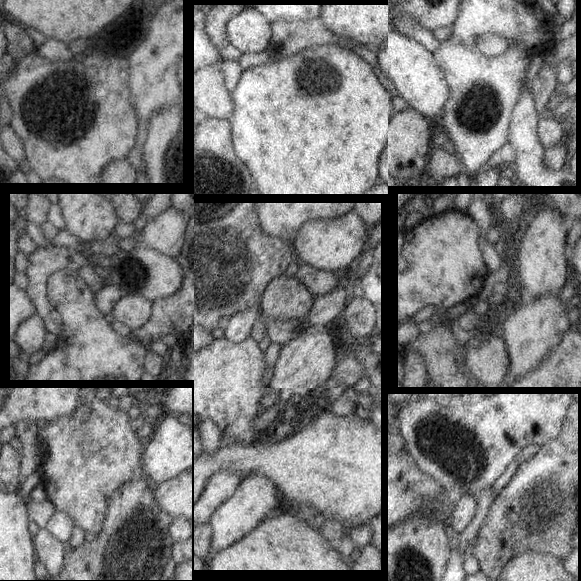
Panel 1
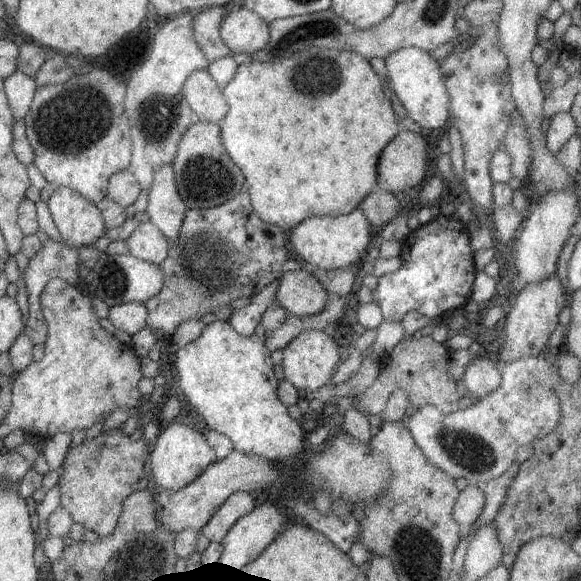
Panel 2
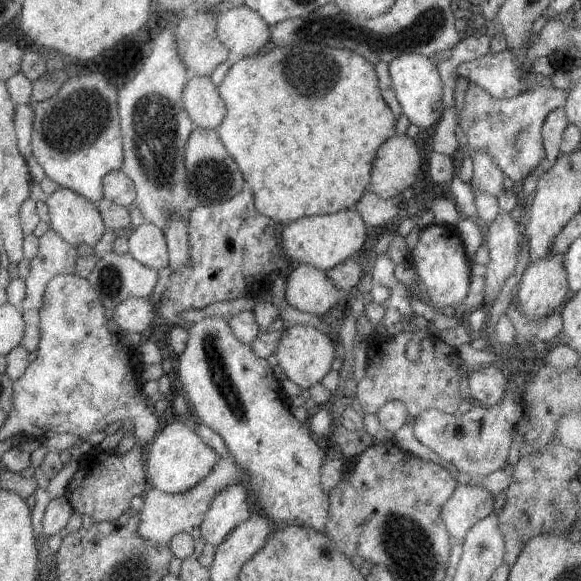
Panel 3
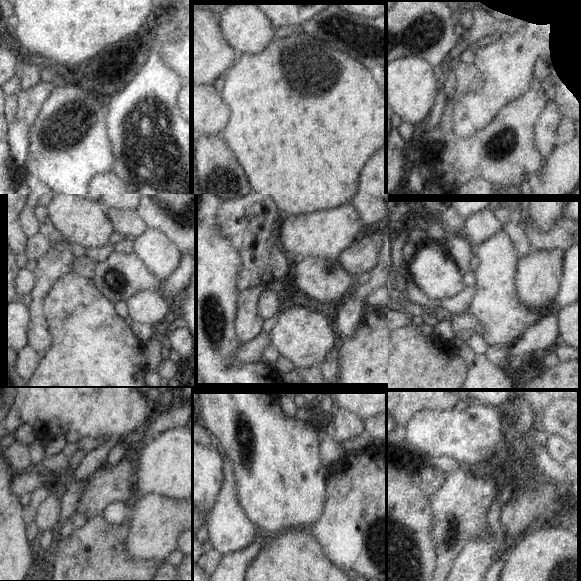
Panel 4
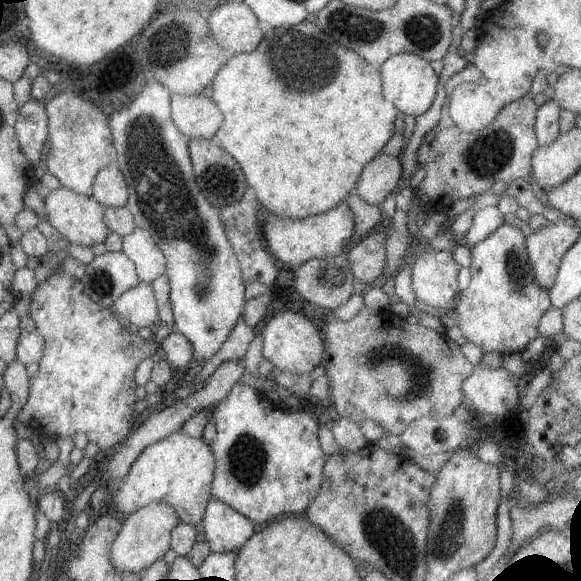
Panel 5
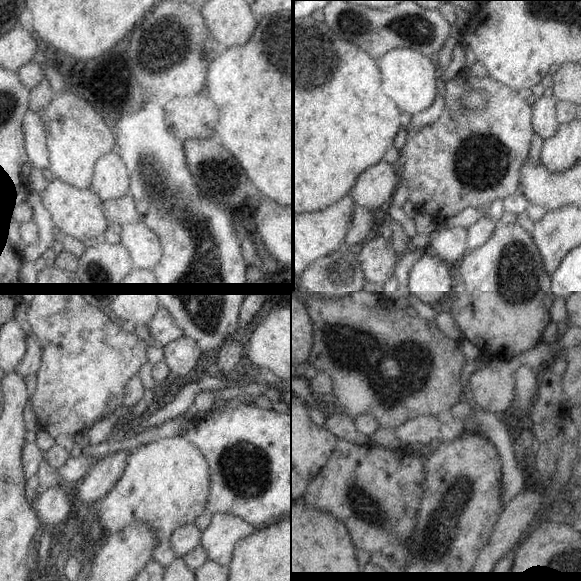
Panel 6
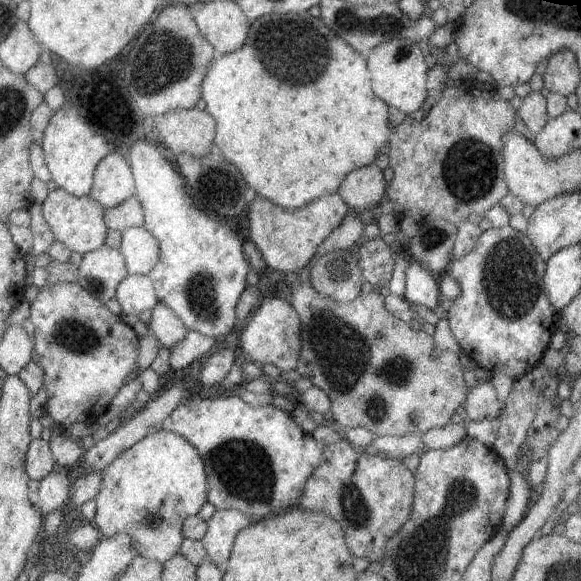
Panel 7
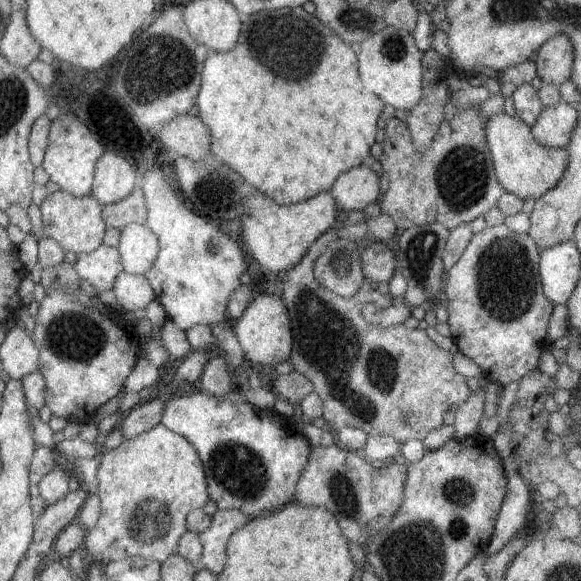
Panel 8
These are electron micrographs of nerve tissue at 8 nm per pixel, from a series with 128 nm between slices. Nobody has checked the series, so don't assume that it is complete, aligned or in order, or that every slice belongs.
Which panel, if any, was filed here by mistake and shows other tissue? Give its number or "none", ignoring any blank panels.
none

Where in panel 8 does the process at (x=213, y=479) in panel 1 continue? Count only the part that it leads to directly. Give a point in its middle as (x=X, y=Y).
(x=214, y=541)

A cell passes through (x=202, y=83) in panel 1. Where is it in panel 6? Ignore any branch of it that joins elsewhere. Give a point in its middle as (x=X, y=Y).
(x=193, y=118)

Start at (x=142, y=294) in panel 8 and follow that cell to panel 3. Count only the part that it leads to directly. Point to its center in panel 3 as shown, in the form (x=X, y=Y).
(x=136, y=314)

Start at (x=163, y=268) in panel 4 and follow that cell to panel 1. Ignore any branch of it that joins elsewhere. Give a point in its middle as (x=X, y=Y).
(x=167, y=233)

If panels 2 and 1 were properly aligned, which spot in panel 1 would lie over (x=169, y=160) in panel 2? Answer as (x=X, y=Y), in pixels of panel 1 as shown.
(x=164, y=146)

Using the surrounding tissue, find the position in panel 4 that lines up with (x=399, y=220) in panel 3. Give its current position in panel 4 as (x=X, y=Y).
(x=391, y=228)

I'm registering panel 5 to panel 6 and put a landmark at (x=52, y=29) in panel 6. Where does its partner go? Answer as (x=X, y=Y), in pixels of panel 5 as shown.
(x=52, y=37)

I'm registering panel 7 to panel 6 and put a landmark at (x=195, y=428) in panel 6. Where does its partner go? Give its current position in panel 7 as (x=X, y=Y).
(x=196, y=424)

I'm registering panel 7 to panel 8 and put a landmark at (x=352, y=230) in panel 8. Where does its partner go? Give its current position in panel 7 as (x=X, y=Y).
(x=352, y=230)

